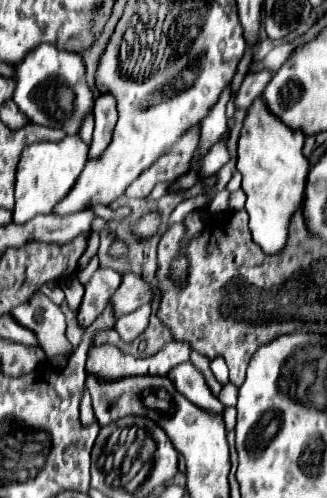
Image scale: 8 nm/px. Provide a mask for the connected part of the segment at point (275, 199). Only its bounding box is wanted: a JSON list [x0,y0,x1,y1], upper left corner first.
[237,98,309,254]

